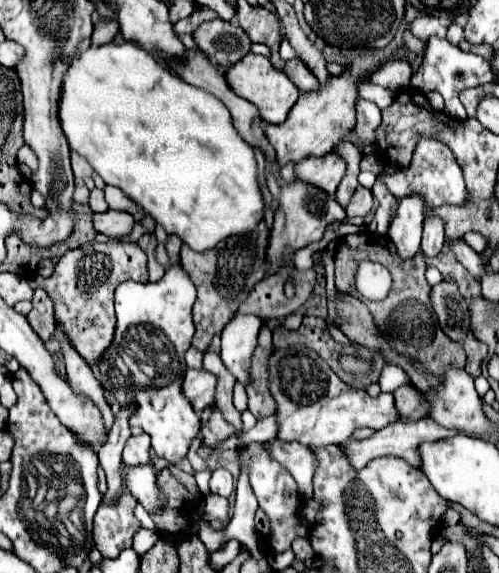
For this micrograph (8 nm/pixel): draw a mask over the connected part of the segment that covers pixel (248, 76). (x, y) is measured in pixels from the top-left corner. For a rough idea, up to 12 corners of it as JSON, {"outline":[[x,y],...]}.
{"outline":[[250,52],[226,74],[232,90],[282,124],[300,90]]}

